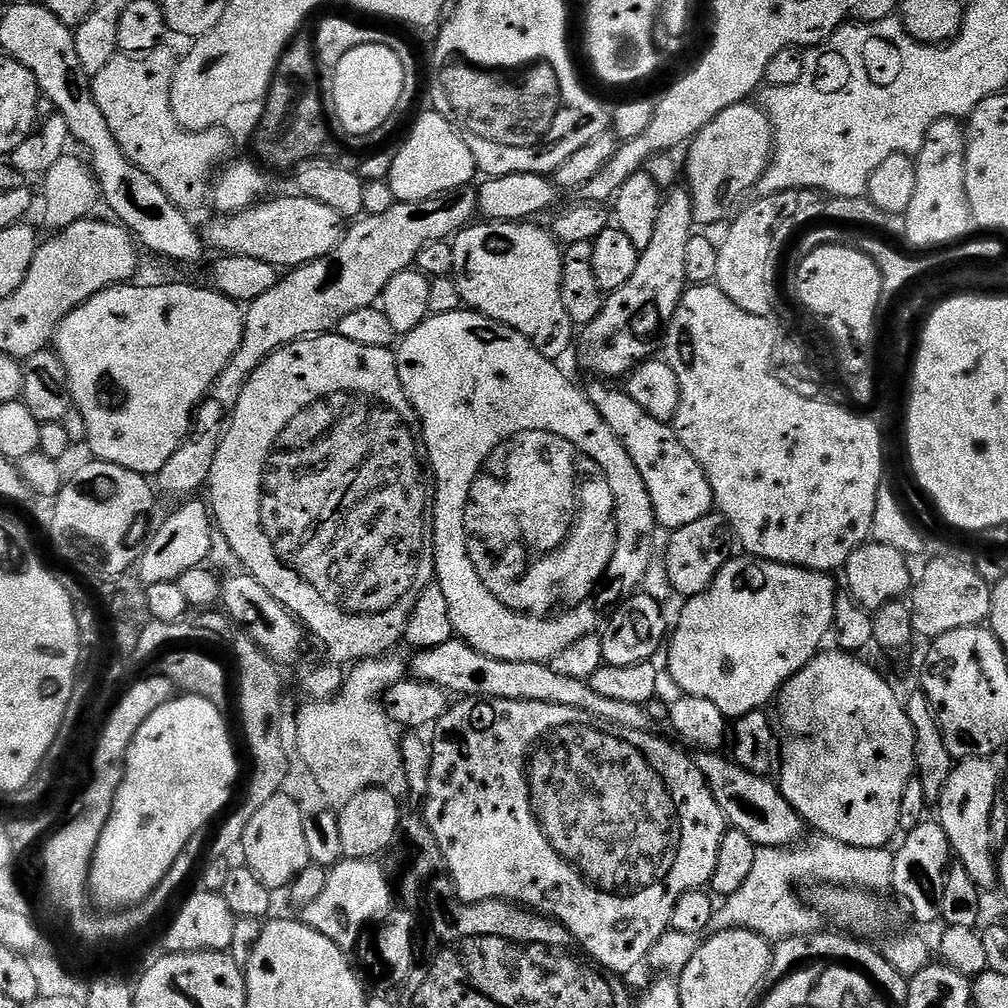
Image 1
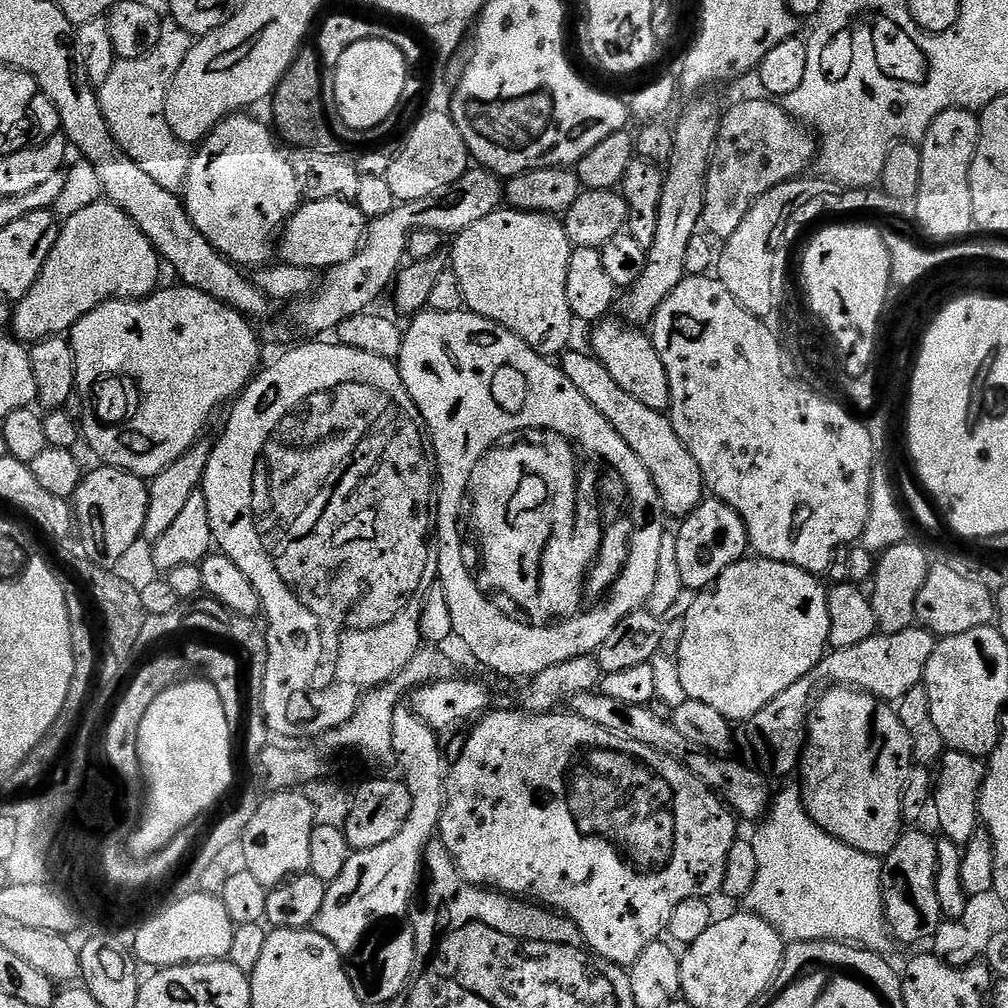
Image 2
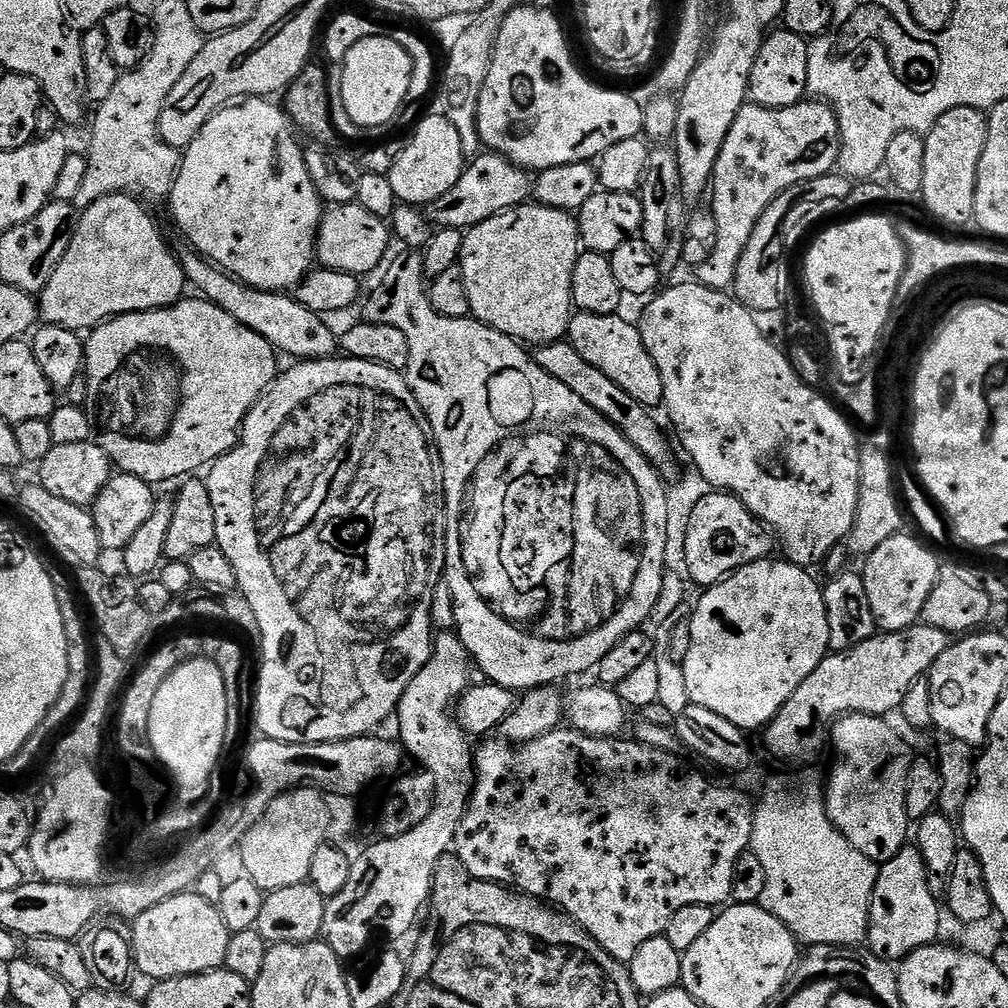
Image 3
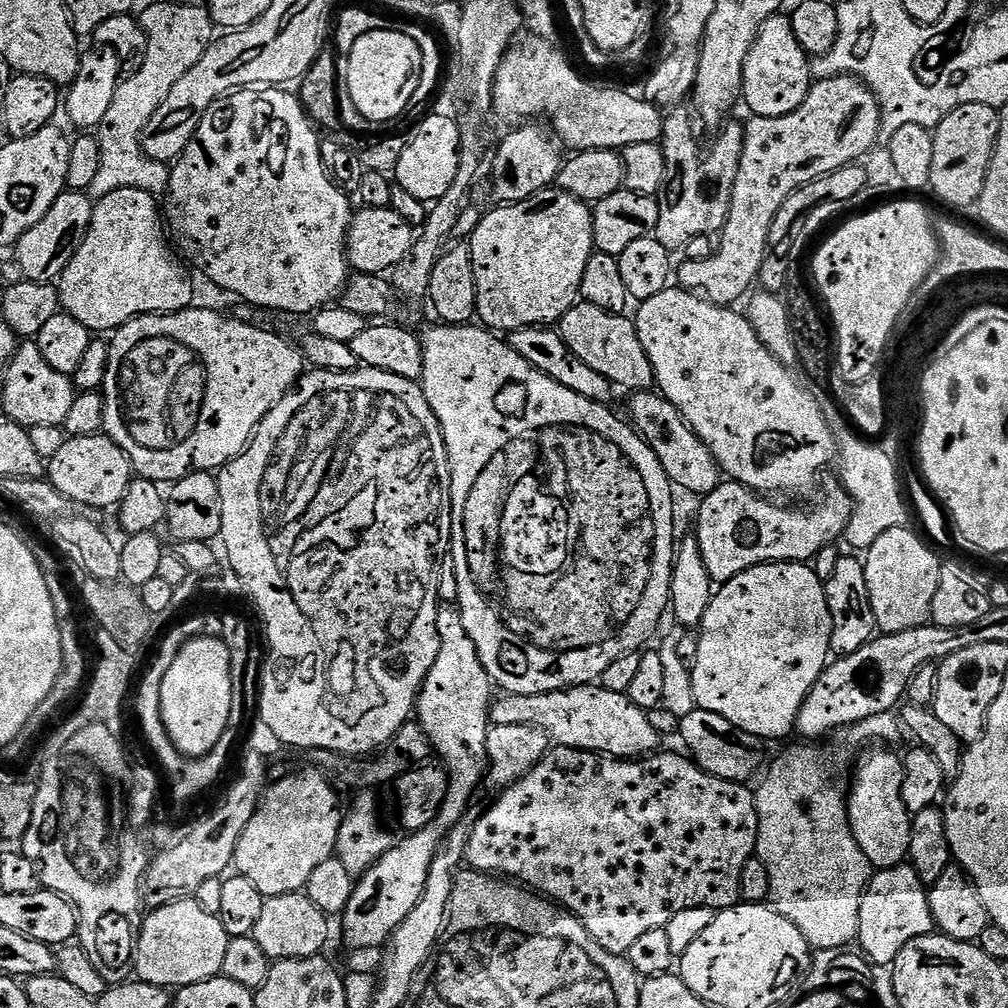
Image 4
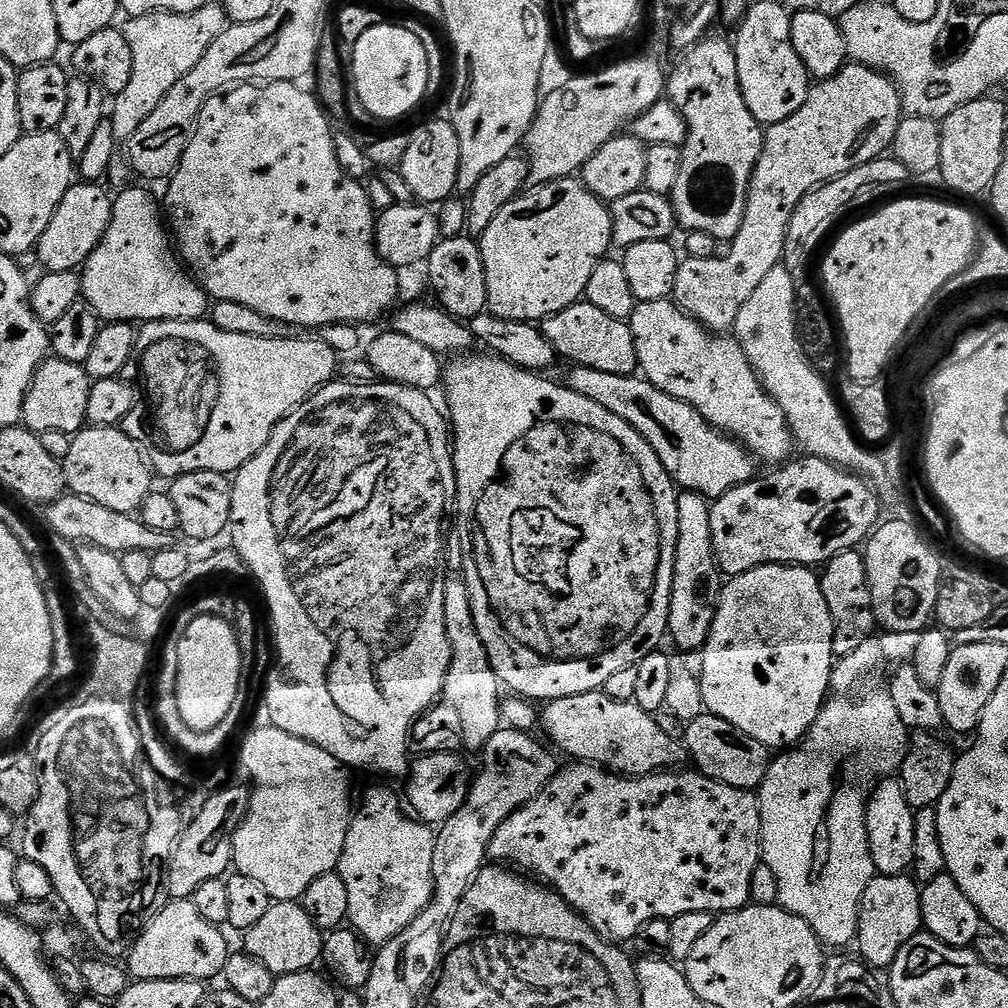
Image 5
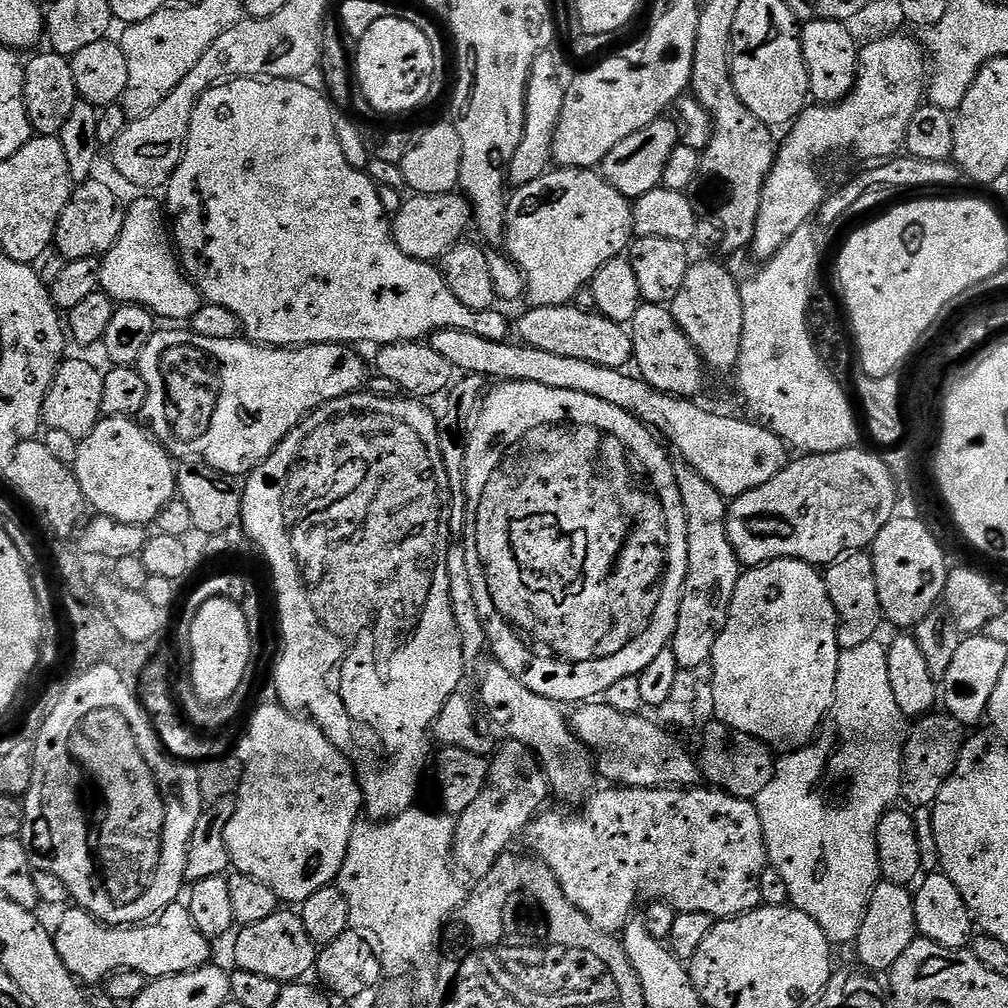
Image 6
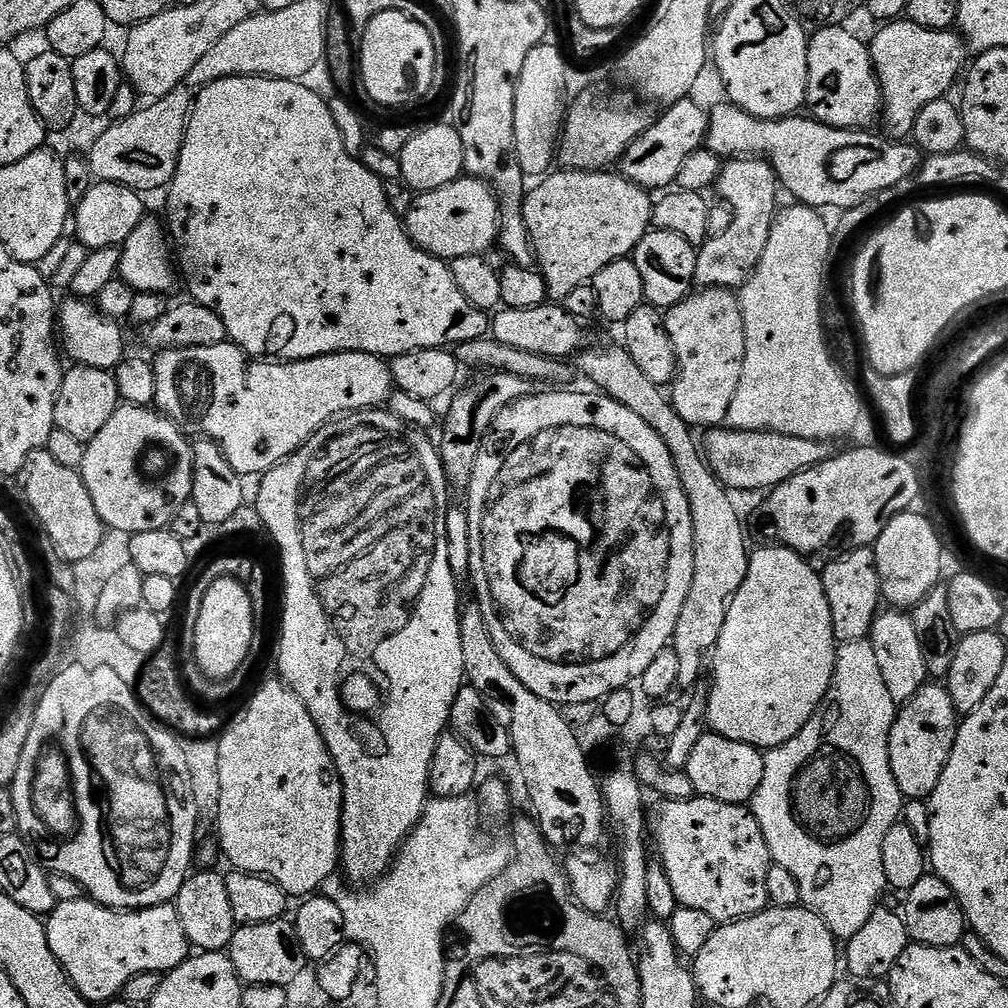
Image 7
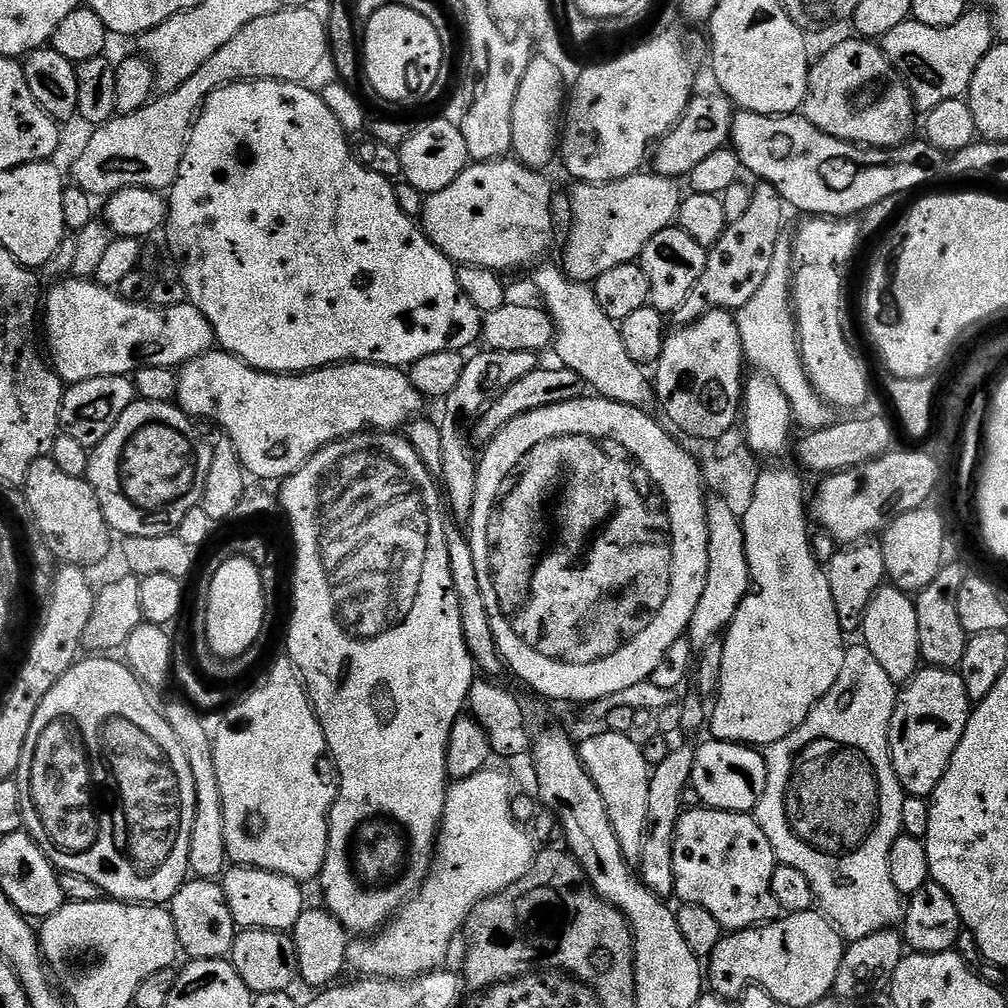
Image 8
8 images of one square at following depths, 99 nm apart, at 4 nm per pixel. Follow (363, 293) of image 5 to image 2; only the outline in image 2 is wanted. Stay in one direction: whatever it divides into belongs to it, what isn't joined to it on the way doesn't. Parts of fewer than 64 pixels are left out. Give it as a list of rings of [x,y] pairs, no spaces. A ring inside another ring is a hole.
[[[233,114],[216,125],[212,135],[195,149],[188,167],[188,181],[182,189],[184,209],[206,242],[233,264],[248,270],[267,265],[273,259],[278,233],[302,203],[298,174],[294,172],[289,153],[283,152],[285,149],[278,143],[273,129],[269,125],[268,128],[251,120],[248,114]]]

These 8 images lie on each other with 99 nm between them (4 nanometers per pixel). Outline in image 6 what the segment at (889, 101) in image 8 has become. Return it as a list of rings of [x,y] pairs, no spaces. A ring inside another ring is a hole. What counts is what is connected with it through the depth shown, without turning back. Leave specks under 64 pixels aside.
[[[809,20],[800,29],[800,45],[808,71],[808,90],[816,104],[837,104],[852,93],[860,65],[858,42],[839,20]]]

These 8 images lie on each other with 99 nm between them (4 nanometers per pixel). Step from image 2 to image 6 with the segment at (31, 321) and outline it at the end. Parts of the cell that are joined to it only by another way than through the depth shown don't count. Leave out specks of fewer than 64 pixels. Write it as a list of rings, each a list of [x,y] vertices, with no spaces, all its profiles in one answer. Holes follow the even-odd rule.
[[[140,194],[136,201],[127,205],[124,213],[124,225],[118,242],[100,260],[100,288],[105,294],[121,304],[140,304],[149,308],[153,316],[172,320],[168,322],[180,322],[176,320],[191,321],[194,314],[198,314],[202,303],[199,290],[192,285],[191,280],[184,275],[183,267],[178,259],[178,253],[174,247],[173,237],[170,235],[170,224],[166,219],[166,208],[163,203],[155,200],[155,195]]]

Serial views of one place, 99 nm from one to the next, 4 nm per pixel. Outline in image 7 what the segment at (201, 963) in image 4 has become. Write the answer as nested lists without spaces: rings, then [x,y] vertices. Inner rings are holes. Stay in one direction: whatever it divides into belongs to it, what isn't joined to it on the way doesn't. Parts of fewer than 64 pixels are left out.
[[[91,898],[59,902],[47,917],[46,927],[50,950],[54,950],[58,962],[63,966],[72,985],[93,1006],[104,1006],[108,1001],[117,999],[124,991],[124,983],[131,976],[143,972],[167,974],[184,963],[190,955],[186,930],[182,930],[182,918],[178,918],[178,910],[171,903],[159,904],[153,908],[117,910],[107,908],[104,904],[97,904]]]

